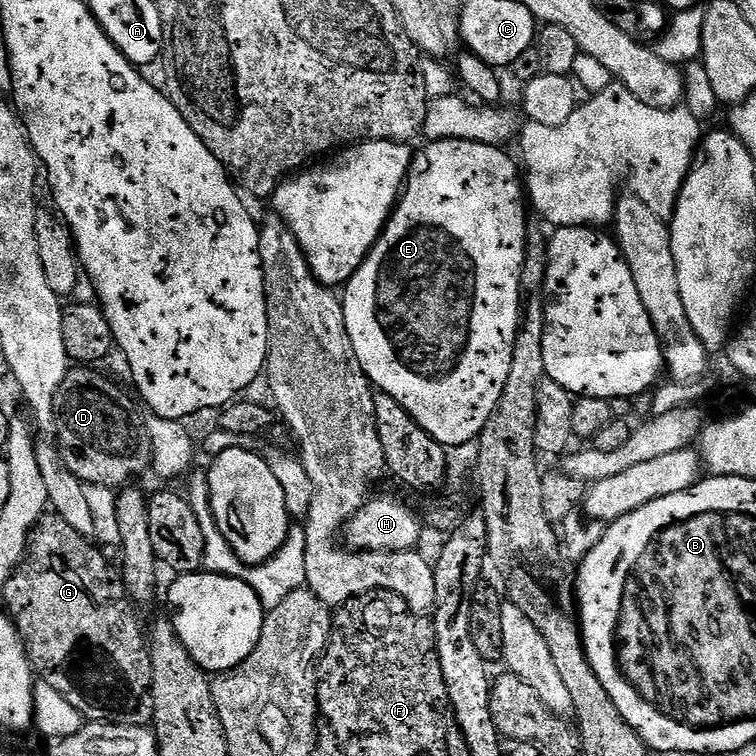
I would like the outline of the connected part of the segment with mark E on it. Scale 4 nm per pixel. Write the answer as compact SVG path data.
M433 140L427 146L429 148L421 156L419 153L414 160L417 169L424 169L421 172L413 171L409 175L392 215L388 217L382 234L376 239L376 245L370 250L362 266L358 266L358 270L348 279L347 284L343 285L342 303L346 330L350 334L354 354L358 354L358 362L368 375L368 383L373 389L390 394L390 398L401 404L414 418L414 422L422 426L422 430L430 433L439 444L452 449L459 444L468 444L471 440L473 443L479 437L490 414L494 414L494 406L498 406L498 398L502 398L502 386L506 386L506 377L510 374L510 358L514 354L514 334L518 330L522 315L520 279L530 221L521 169L513 157L512 161L504 153L503 147L469 140Z

